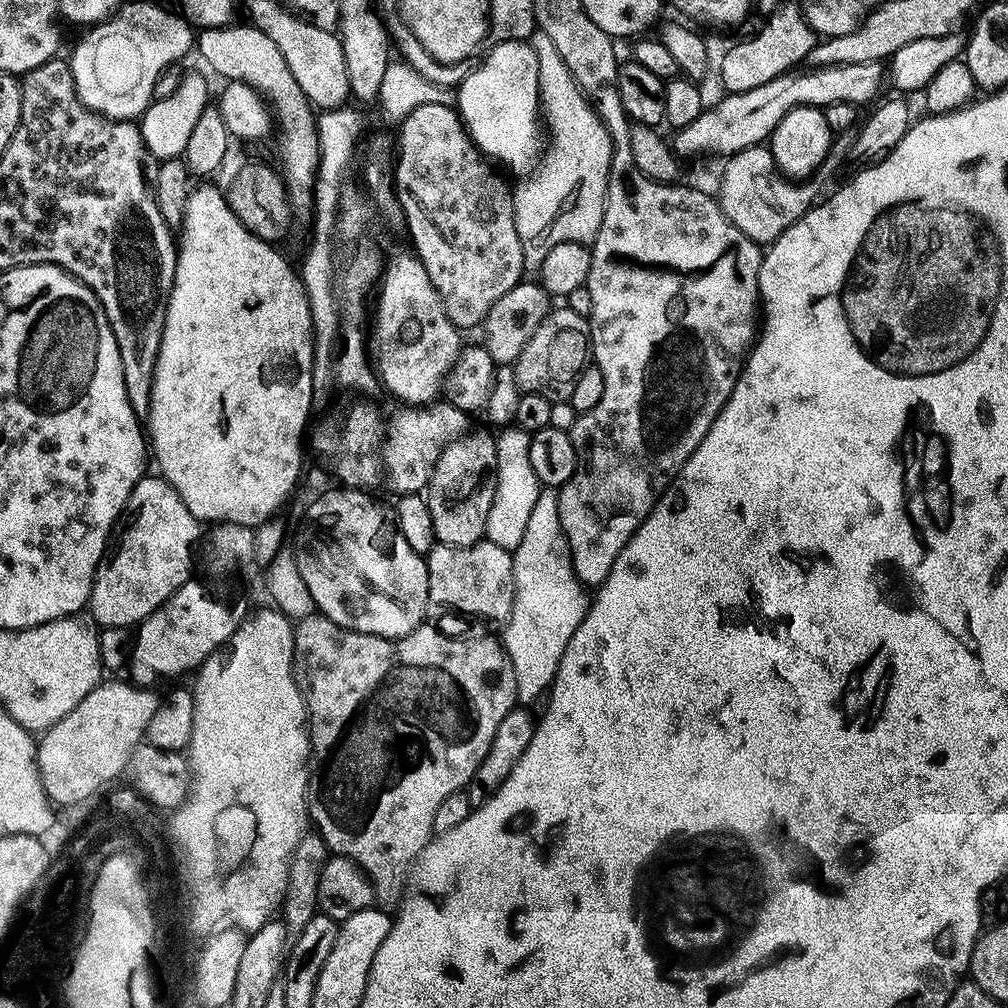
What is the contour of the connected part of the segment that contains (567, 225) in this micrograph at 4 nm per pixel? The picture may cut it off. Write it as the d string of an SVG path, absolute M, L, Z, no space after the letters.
M533 29L528 41L538 58L540 116L546 125L546 147L531 175L521 179L520 192L518 188L515 206L520 243L544 244L549 249L563 240L588 242L602 222L612 140L546 32Z

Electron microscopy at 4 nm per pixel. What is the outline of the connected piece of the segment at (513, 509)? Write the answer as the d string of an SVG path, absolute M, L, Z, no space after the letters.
M504 426L495 433L495 438L496 489L494 506L490 506L490 518L486 518L484 535L494 542L494 546L502 546L507 552L513 553L522 541L522 534L525 533L542 485L534 474L534 466L530 466L530 433L515 426Z

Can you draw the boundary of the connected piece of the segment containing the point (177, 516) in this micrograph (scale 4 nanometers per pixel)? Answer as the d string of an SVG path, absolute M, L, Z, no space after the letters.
M159 474L144 475L134 486L96 568L90 601L91 619L100 628L131 629L139 625L188 583L193 575L192 547L195 544L197 547L201 540L201 521L190 514L178 490Z

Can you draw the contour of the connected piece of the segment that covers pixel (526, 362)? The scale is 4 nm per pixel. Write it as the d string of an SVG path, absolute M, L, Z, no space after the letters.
M565 306L553 307L547 318L534 330L534 334L522 350L522 354L516 359L514 375L516 385L521 393L529 396L541 396L551 402L552 405L563 400L571 401L574 394L574 382L578 382L578 374L590 360L590 324L583 315Z

